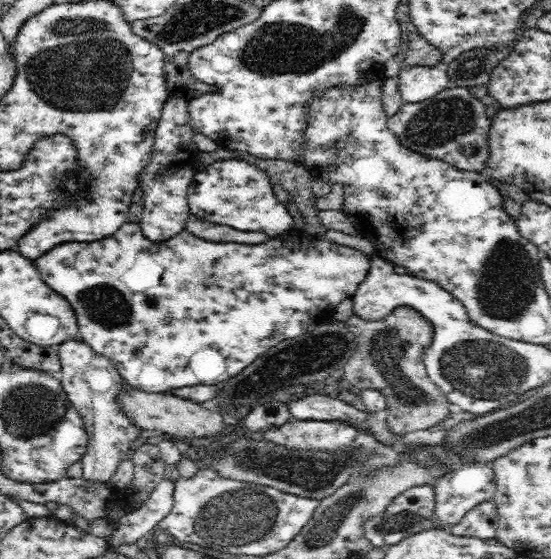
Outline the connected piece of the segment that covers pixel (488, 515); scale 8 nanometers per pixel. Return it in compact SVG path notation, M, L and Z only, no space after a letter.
M493 499L477 504L449 530L455 536L471 536L481 539L492 539L496 536L498 526L497 507Z

